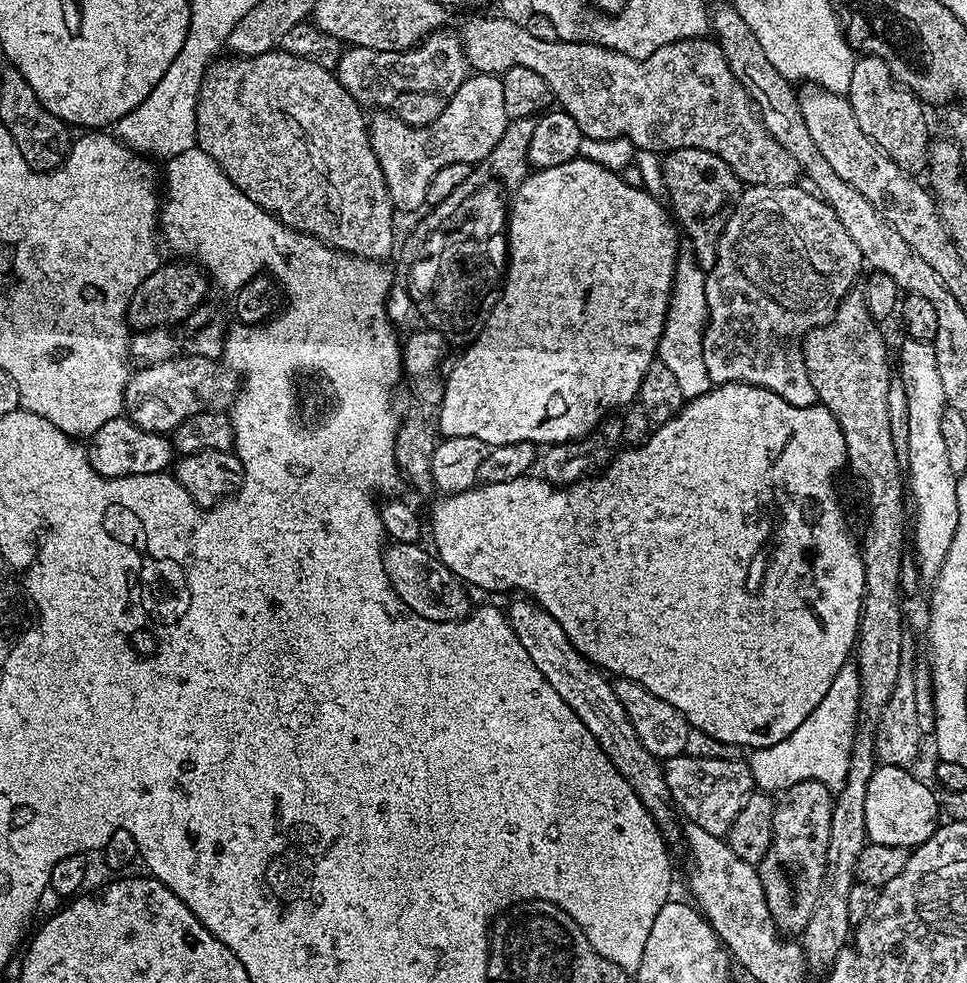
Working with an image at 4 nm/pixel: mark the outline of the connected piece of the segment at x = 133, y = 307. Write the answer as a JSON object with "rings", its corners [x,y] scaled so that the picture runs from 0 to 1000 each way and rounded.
{"rings":[[[182,267],[186,269],[166,268],[155,283],[151,283],[139,295],[132,308],[132,332],[142,338],[159,336],[160,334],[178,334],[189,331],[191,326],[208,309],[217,294],[217,286],[210,273],[202,267]]]}

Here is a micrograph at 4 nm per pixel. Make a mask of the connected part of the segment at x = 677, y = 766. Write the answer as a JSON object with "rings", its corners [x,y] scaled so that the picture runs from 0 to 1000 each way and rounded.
{"rings":[[[706,767],[688,772],[686,778],[687,790],[695,809],[695,817],[705,827],[706,833],[713,838],[726,840],[726,844],[730,844],[734,848],[746,852],[752,851],[759,832],[763,832],[763,824],[767,824],[767,820],[771,820],[774,811],[782,802],[772,772],[717,771],[717,769]]]}

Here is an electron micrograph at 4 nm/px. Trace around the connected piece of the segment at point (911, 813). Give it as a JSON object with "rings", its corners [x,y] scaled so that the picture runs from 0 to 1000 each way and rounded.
{"rings":[[[910,777],[896,800],[896,844],[901,858],[948,863],[968,847],[974,834],[974,818],[939,781]]]}

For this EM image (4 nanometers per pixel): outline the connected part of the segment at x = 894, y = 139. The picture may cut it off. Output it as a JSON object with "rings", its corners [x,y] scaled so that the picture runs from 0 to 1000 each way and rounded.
{"rings":[[[890,56],[883,67],[883,76],[879,78],[879,92],[875,96],[887,120],[887,128],[905,146],[936,175],[950,176],[960,166],[960,122],[956,119],[957,107],[950,98],[936,90],[925,79],[920,67],[912,59]]]}

